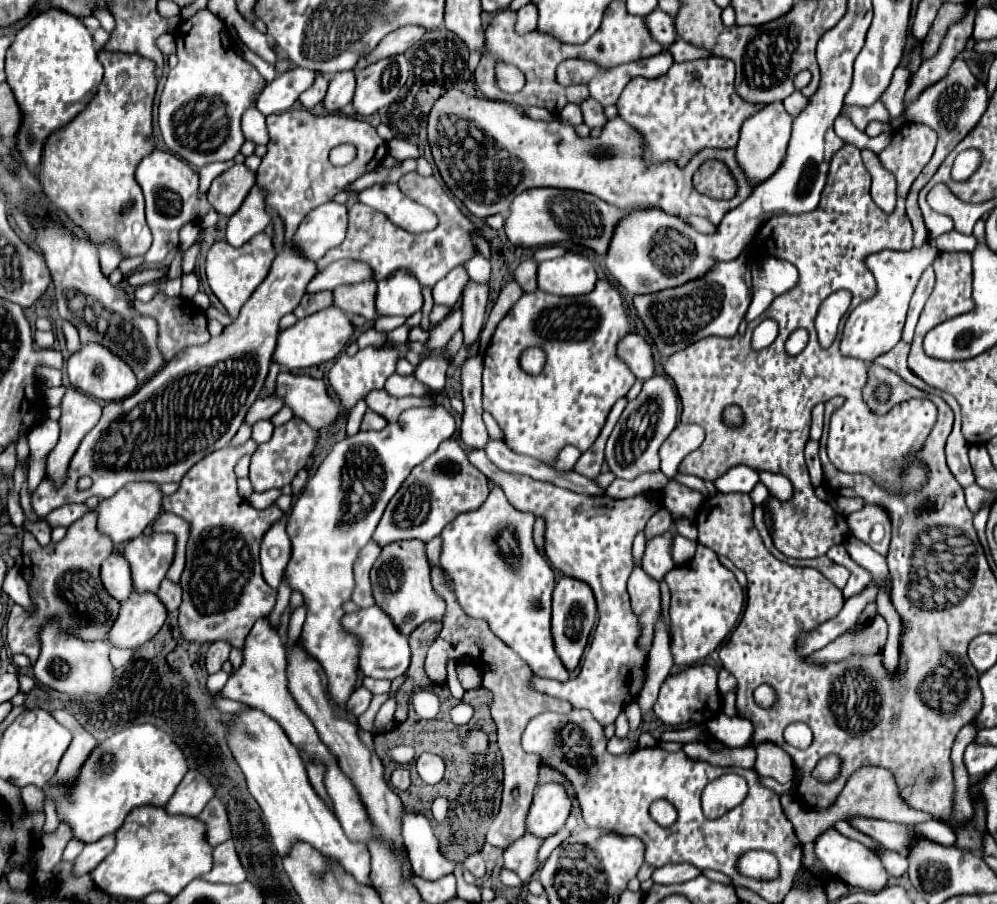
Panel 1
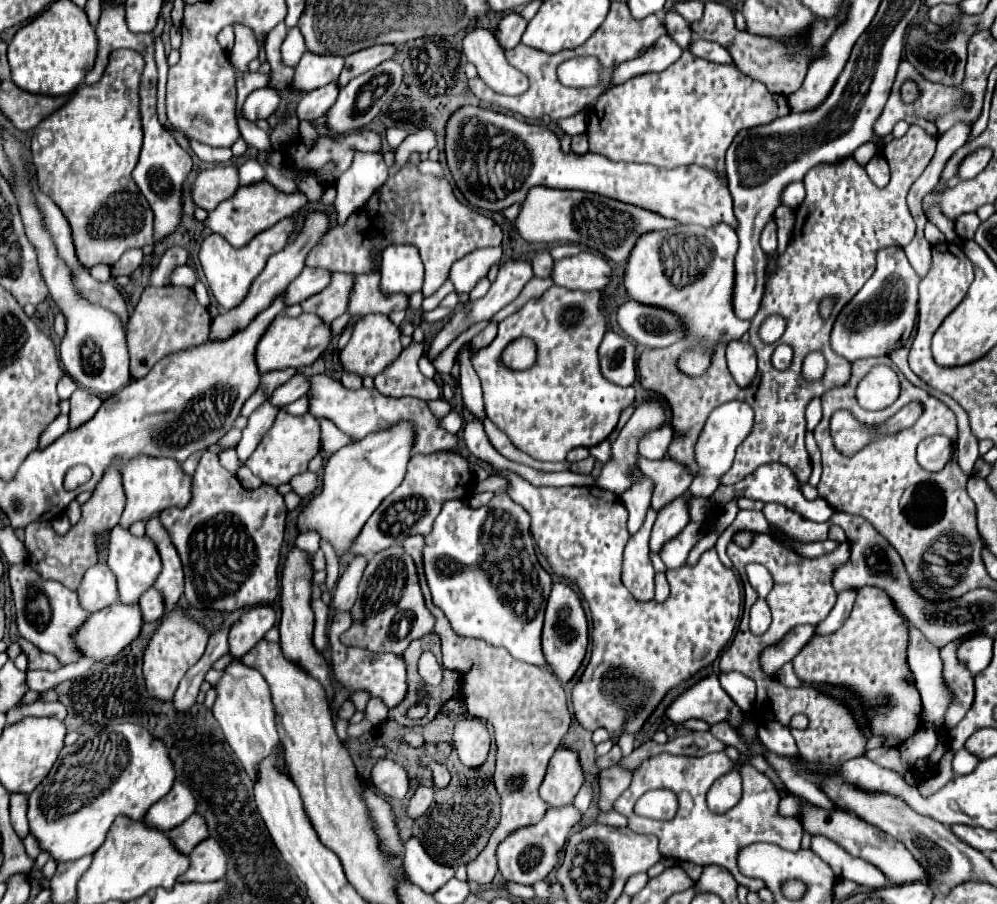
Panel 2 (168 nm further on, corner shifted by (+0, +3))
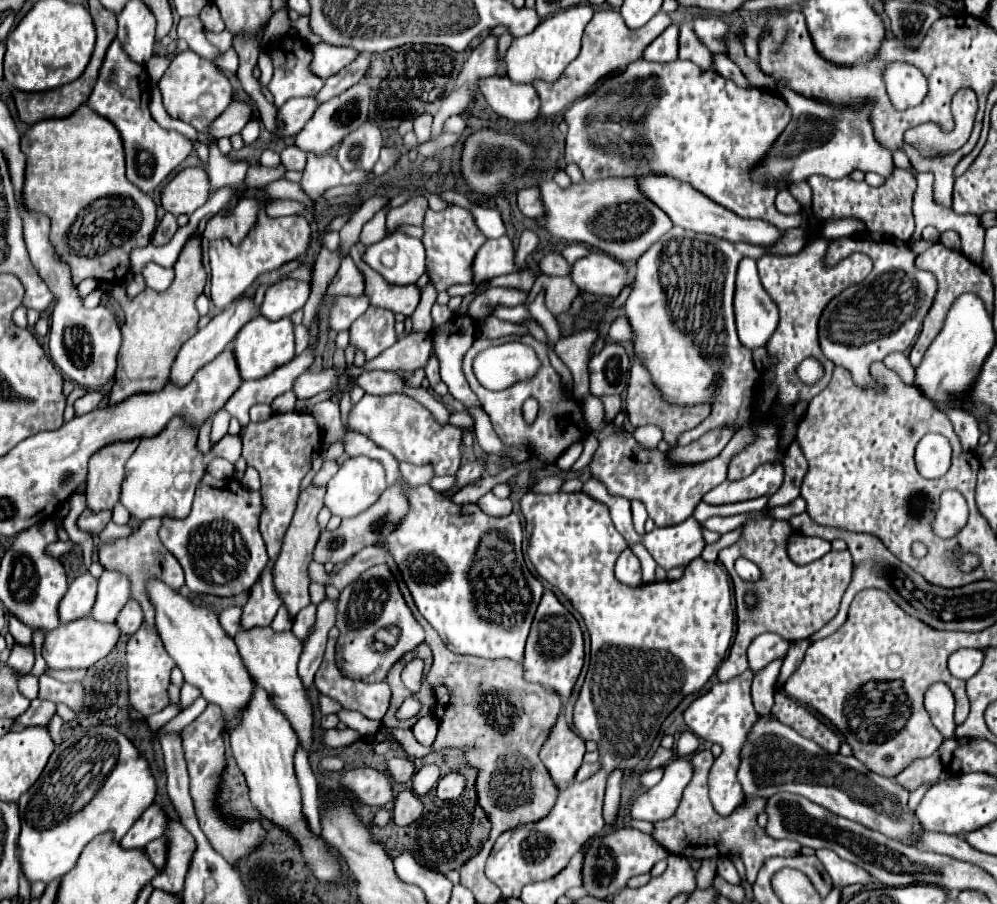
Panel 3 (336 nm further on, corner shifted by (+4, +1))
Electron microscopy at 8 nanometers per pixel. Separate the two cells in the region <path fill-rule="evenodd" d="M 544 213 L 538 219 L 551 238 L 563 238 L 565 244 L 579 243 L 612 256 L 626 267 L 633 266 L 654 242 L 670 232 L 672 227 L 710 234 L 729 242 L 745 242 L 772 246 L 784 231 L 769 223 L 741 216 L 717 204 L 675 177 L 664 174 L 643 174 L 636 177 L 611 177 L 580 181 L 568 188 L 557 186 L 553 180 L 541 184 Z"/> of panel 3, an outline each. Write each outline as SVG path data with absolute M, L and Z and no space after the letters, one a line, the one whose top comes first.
M649 173L636 176L635 181L637 181L638 190L645 195L645 199L653 202L654 206L658 206L658 209L665 212L674 227L710 234L717 236L717 238L729 240L729 242L745 242L764 247L774 245L774 242L784 234L784 231L777 230L776 226L769 225L765 221L741 218L741 216L726 209L725 206L717 204L717 202L690 186L688 182L683 182L675 177Z
M611 177L580 181L568 188L557 186L553 180L541 184L544 213L538 219L551 238L563 238L565 244L579 243L612 256L626 267L633 266L654 242L670 232L673 223L665 212L645 199L638 190L635 177Z

